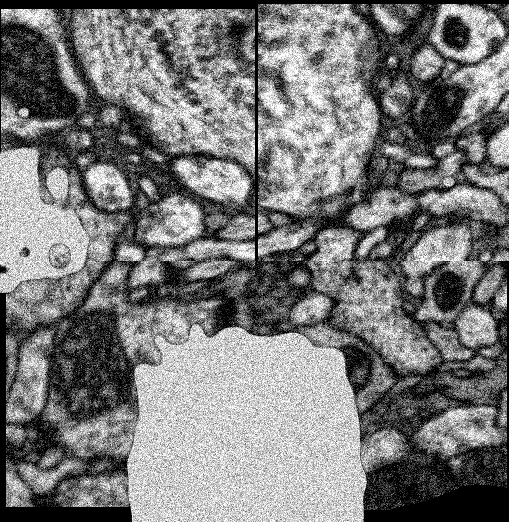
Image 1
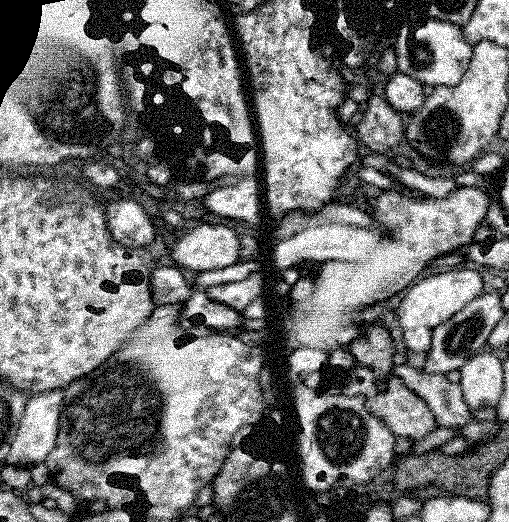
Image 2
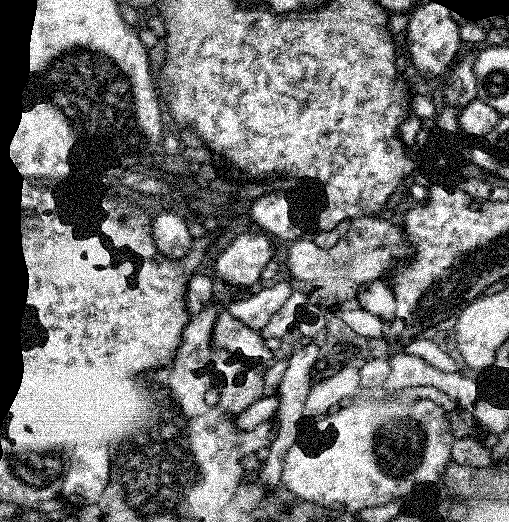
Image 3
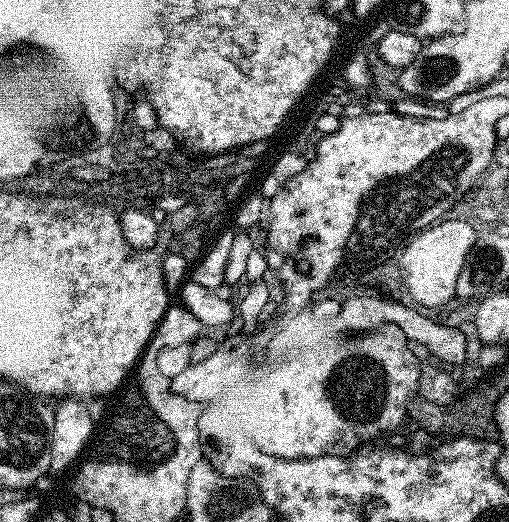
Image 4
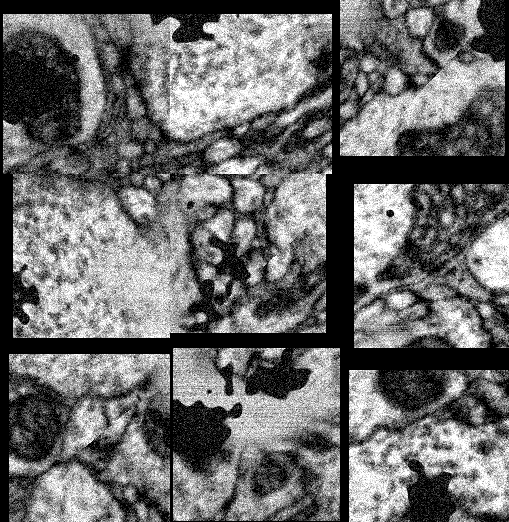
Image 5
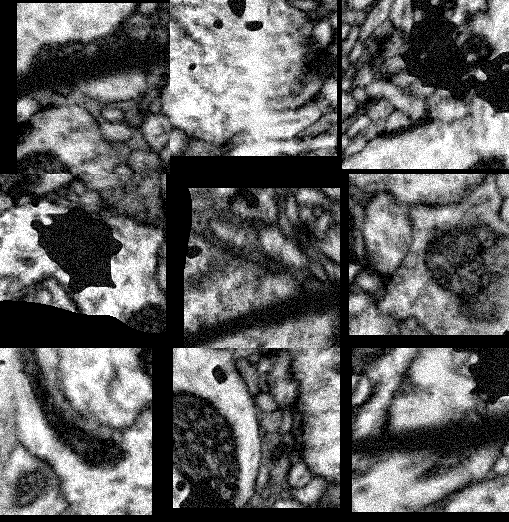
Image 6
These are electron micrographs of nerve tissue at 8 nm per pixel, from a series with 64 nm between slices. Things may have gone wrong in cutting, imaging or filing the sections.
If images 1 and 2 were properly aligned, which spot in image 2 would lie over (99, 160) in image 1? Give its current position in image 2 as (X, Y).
(122, 196)

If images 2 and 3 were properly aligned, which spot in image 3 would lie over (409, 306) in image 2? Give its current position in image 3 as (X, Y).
(464, 321)

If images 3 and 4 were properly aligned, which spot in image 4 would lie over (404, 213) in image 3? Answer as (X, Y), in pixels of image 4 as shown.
(330, 149)

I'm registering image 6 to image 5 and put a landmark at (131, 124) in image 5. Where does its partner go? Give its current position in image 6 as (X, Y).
(285, 479)

